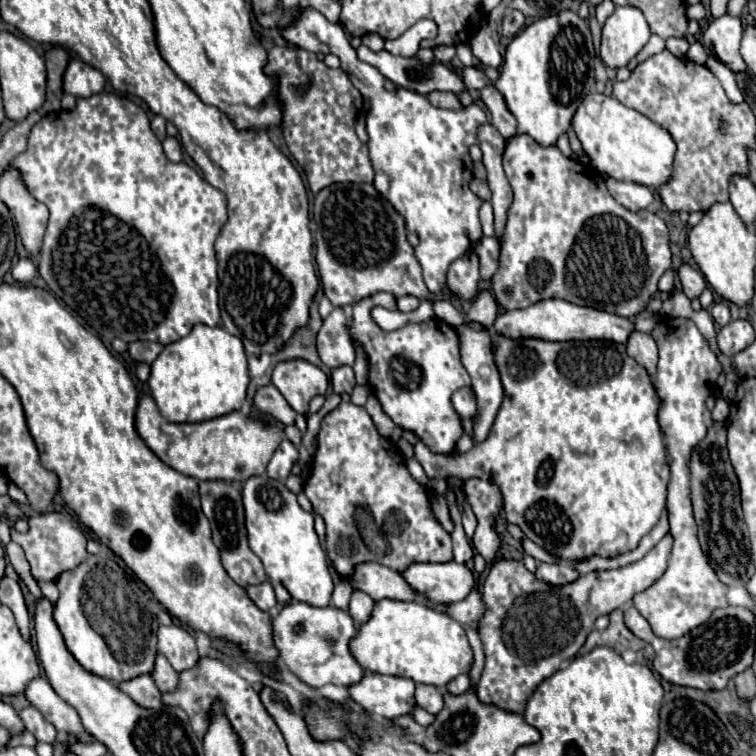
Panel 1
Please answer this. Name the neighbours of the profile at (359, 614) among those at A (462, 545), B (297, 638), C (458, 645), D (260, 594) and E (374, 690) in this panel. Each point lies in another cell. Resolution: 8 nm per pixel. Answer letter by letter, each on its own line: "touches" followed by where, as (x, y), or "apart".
A: apart
B: touches (351, 618)
C: touches (369, 615)
D: apart
E: apart

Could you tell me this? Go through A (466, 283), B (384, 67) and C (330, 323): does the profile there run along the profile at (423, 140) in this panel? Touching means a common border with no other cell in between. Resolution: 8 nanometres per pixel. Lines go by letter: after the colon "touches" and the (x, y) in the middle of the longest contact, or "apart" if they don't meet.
A: touches (451, 263)
B: touches (369, 63)
C: apart

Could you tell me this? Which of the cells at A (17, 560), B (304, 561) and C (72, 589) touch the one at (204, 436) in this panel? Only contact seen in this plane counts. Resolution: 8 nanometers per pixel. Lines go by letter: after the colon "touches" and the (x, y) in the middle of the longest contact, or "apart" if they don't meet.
A: apart
B: touches (252, 475)
C: apart

